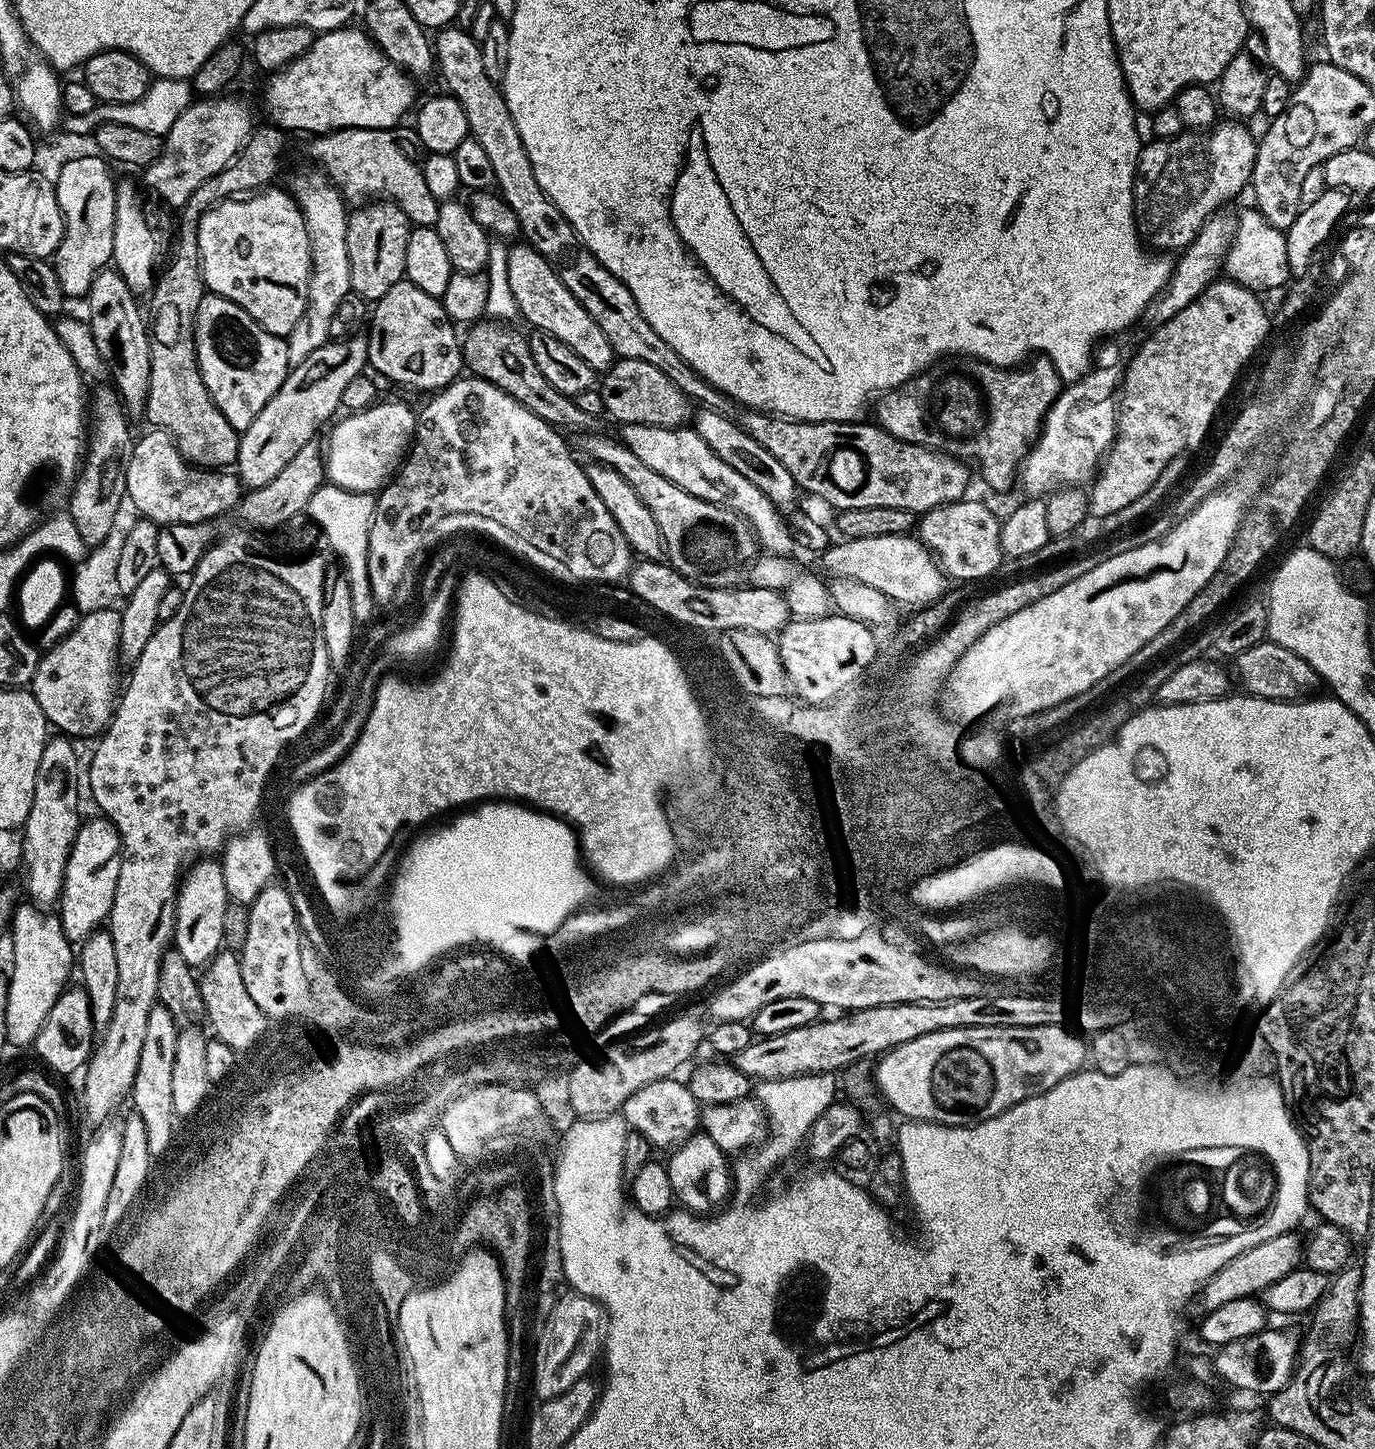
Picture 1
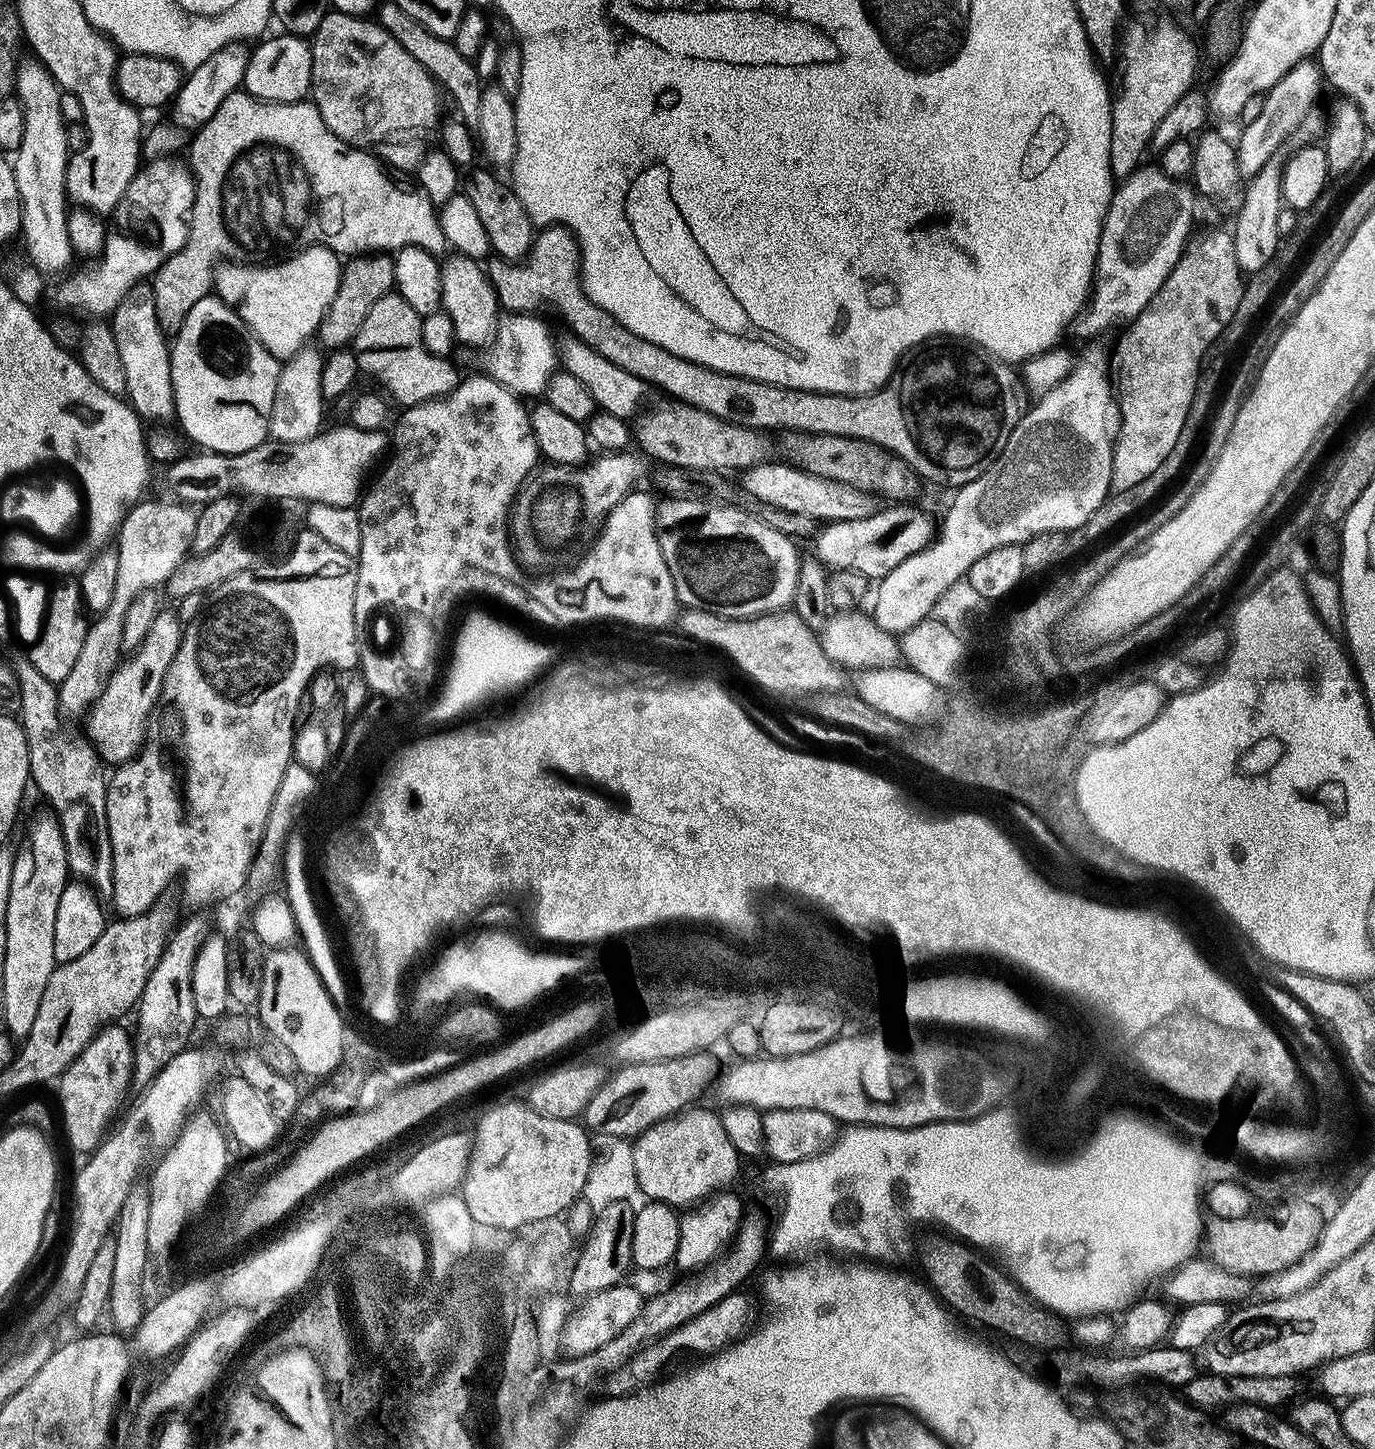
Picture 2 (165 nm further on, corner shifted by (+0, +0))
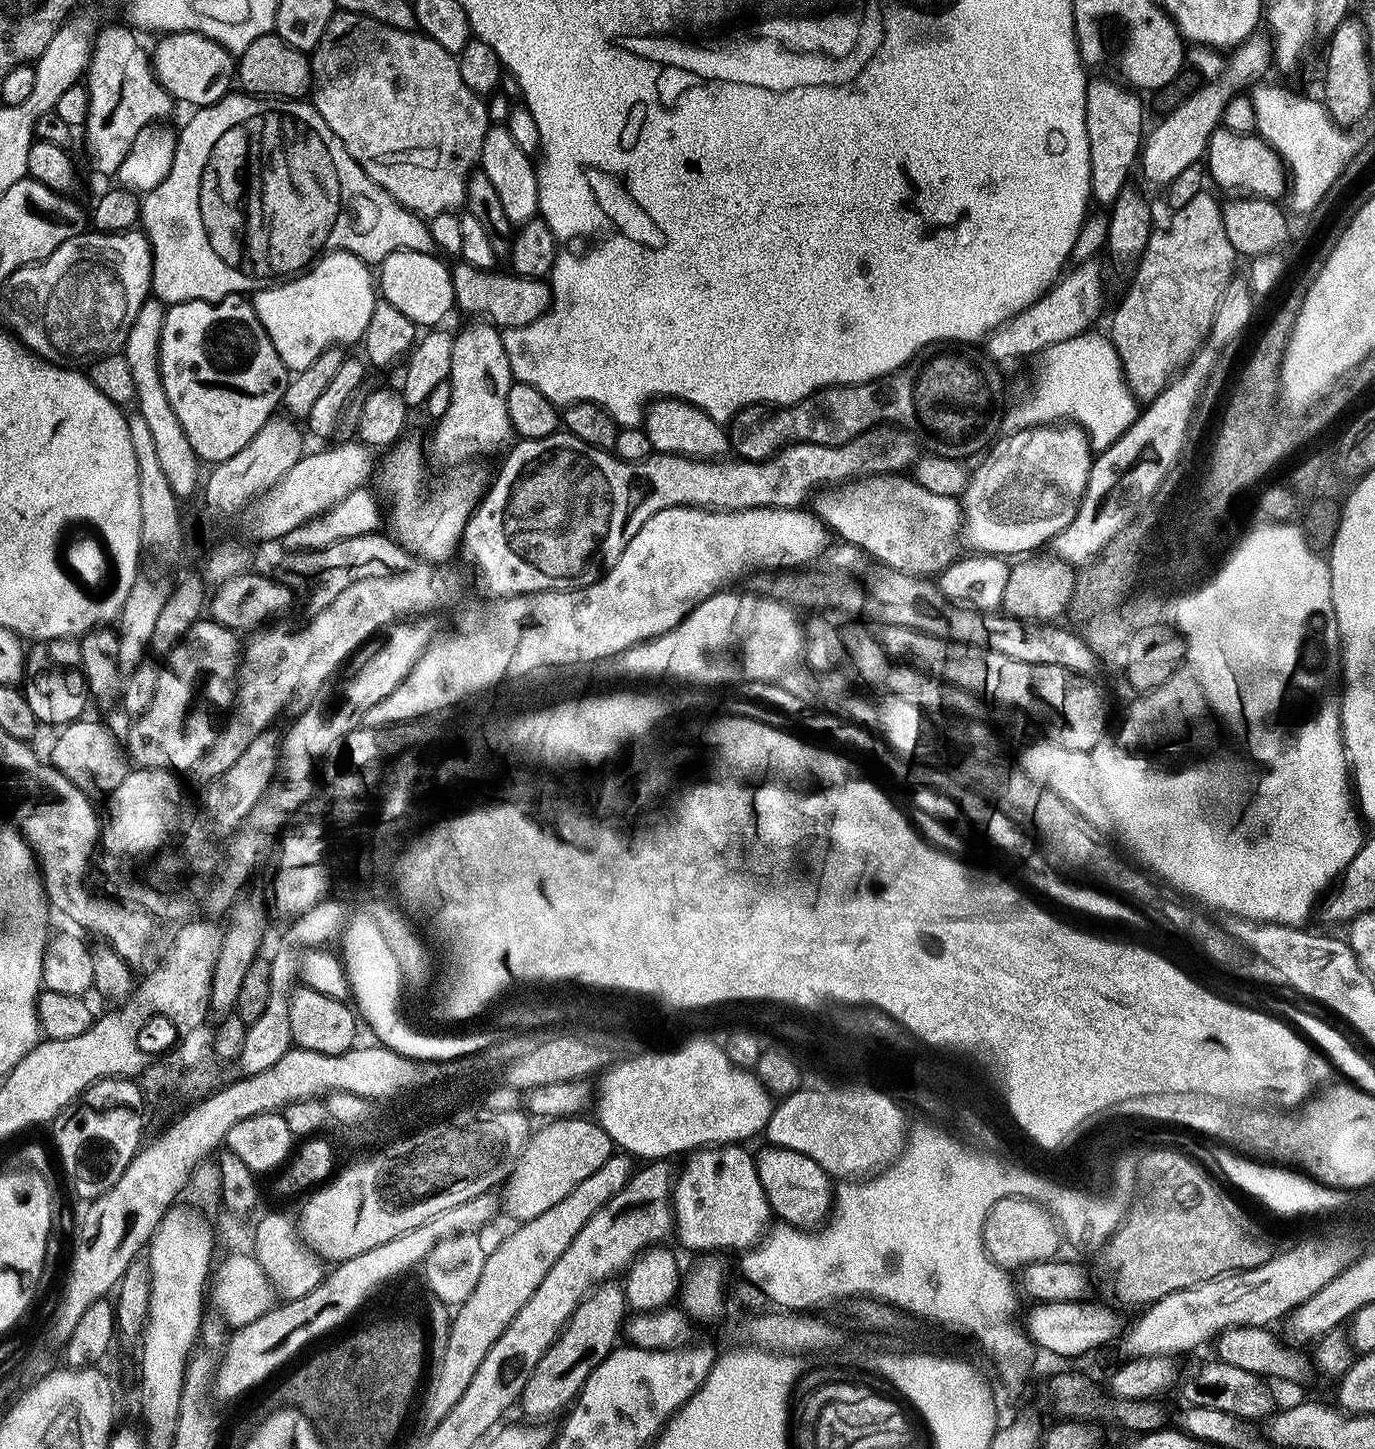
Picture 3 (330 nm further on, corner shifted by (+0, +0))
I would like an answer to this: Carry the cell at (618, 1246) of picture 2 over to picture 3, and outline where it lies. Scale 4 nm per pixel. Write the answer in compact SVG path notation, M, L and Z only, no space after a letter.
M612 1278L596 1285L581 1298L580 1305L574 1309L556 1341L549 1346L544 1357L528 1375L518 1408L528 1416L552 1416L555 1412L567 1409L579 1395L580 1387L584 1385L593 1368L598 1367L613 1348L617 1347L625 1320L626 1301L623 1287Z

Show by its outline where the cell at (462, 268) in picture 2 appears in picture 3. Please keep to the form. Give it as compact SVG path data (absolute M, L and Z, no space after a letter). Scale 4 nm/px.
M468 322L464 329L453 335L453 360L447 383L451 384L450 406L446 414L435 421L436 429L432 432L430 452L436 456L449 456L452 460L472 460L475 456L484 456L492 452L512 432L512 423L506 414L506 394L514 382L510 358L506 358L504 338L501 329L491 322Z

